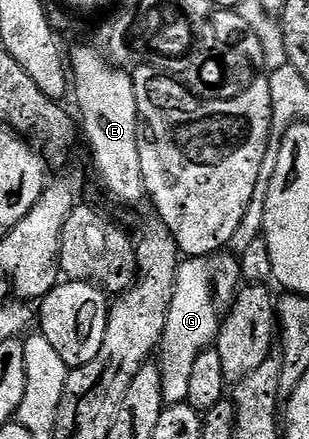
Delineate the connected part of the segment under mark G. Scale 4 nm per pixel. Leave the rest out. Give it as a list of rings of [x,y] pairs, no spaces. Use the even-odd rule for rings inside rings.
[[[184,257],[176,270],[176,287],[173,288],[169,320],[165,320],[163,341],[157,354],[163,401],[169,406],[175,406],[178,402],[187,402],[193,363],[197,360],[197,356],[201,356],[201,352],[209,349],[219,334],[221,310],[215,301],[215,285],[211,279],[212,269],[212,263],[207,258]]]

